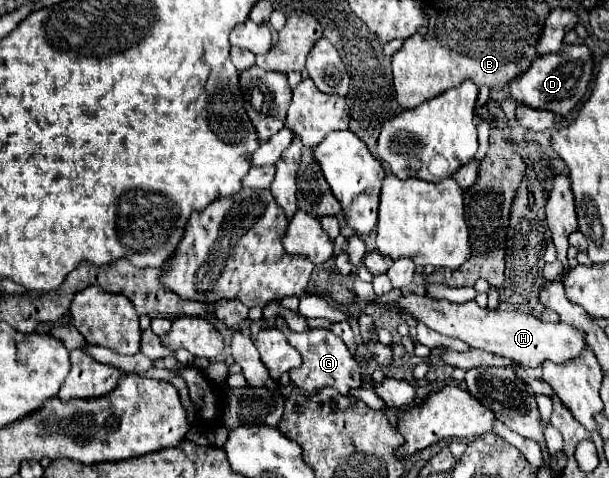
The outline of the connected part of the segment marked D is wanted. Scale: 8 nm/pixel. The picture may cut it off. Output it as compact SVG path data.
M565 44L559 52L545 54L541 58L533 60L533 66L517 78L517 82L511 82L509 90L511 96L517 102L523 102L527 106L551 110L559 116L569 116L571 110L583 100L583 96L589 90L589 82L593 78L593 52L585 44Z

